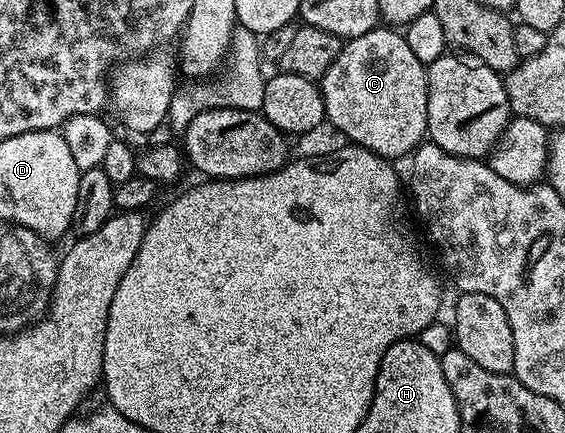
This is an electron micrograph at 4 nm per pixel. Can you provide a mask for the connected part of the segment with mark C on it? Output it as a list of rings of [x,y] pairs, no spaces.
[[[375,28],[364,36],[349,39],[340,56],[332,60],[332,68],[320,80],[326,122],[334,125],[355,146],[363,146],[387,160],[413,155],[422,145],[428,131],[428,84],[426,67],[409,50],[405,37],[394,28]]]

